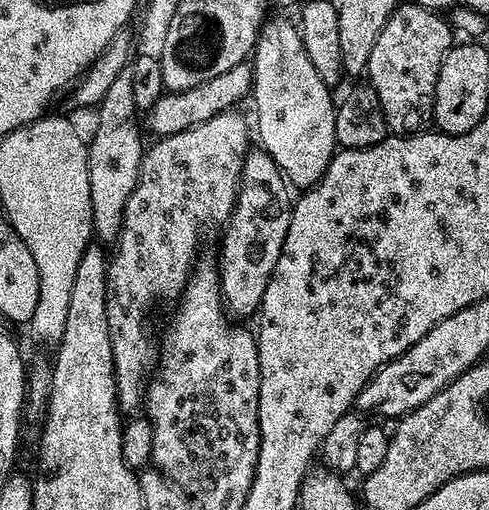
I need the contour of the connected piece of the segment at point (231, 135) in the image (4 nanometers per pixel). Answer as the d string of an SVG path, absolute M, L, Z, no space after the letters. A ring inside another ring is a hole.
M236 109L223 112L219 116L211 116L211 120L207 120L198 126L192 126L190 130L184 130L178 134L166 134L156 139L157 143L153 147L151 145L144 151L141 158L141 167L138 170L138 180L134 186L134 190L127 200L125 215L122 218L122 228L118 233L115 241L117 251L112 251L109 258L109 271L107 272L107 328L111 336L111 348L113 349L113 375L115 376L115 384L117 385L117 405L122 411L128 412L142 405L145 400L145 387L151 377L151 371L155 364L156 349L155 338L149 335L149 317L153 314L153 309L157 306L157 301L161 297L178 299L184 293L185 283L189 281L191 271L194 269L195 263L198 261L197 249L201 246L201 222L205 226L209 226L212 222L224 224L229 221L233 207L237 204L237 189L241 183L241 169L245 163L245 155L251 149L249 143L249 134L251 138L251 122L244 118L243 115L237 114Z

